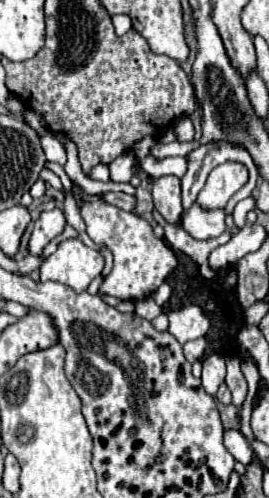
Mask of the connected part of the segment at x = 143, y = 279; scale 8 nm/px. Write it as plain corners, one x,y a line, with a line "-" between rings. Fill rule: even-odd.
82,191
82,195
84,195
86,201
88,201
88,203
80,209
82,219
86,221
86,233
88,233
88,237
90,237
92,241
100,243
100,245
106,245
106,247
112,251
112,255
114,255
114,267
112,267
110,275
108,275
108,277
102,281
102,285
100,285
100,289
104,289
104,295
118,297
118,299
134,299
134,301
152,295
152,293
164,283
164,279
178,267
178,259
176,259
174,251
168,247
166,241
158,239
158,237
152,233
152,227
150,227
142,217
138,217
138,215
134,215
134,213
128,213
128,211
122,211
122,209
118,209
118,207
114,207
114,205
106,205
106,201
102,201
98,195
86,195
84,191

